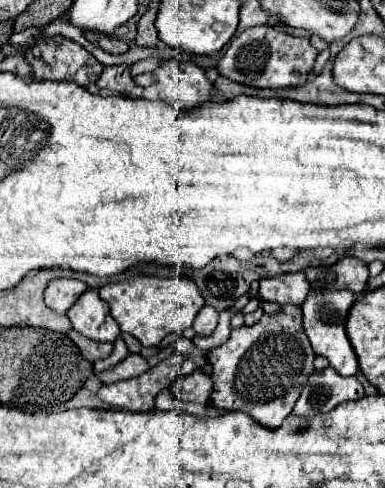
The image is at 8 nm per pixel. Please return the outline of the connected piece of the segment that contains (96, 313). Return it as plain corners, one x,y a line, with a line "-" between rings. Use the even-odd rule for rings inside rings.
87,289
81,299
77,299
77,303
67,311
67,317
71,319
73,329
87,339
113,343
121,335
119,325
111,317
107,303
99,297
97,289

